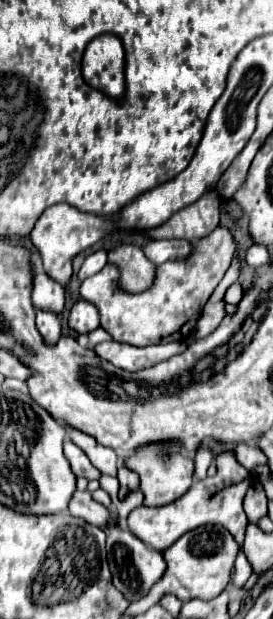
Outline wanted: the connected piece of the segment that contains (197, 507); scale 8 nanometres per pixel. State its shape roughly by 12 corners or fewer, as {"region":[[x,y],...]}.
{"region":[[235,453],[165,507],[137,507],[129,529],[163,553],[185,531],[225,527],[243,545],[253,477]]}

